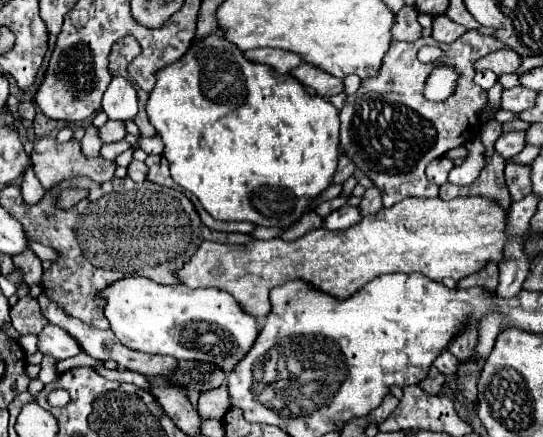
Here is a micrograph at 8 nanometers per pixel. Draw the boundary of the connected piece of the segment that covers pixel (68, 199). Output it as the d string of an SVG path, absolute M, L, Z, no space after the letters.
M80 188L62 192L62 196L60 196L60 206L62 206L62 208L70 208L70 206L74 206L80 198L84 198L86 194L88 194L88 192L84 192L84 190L80 190Z

